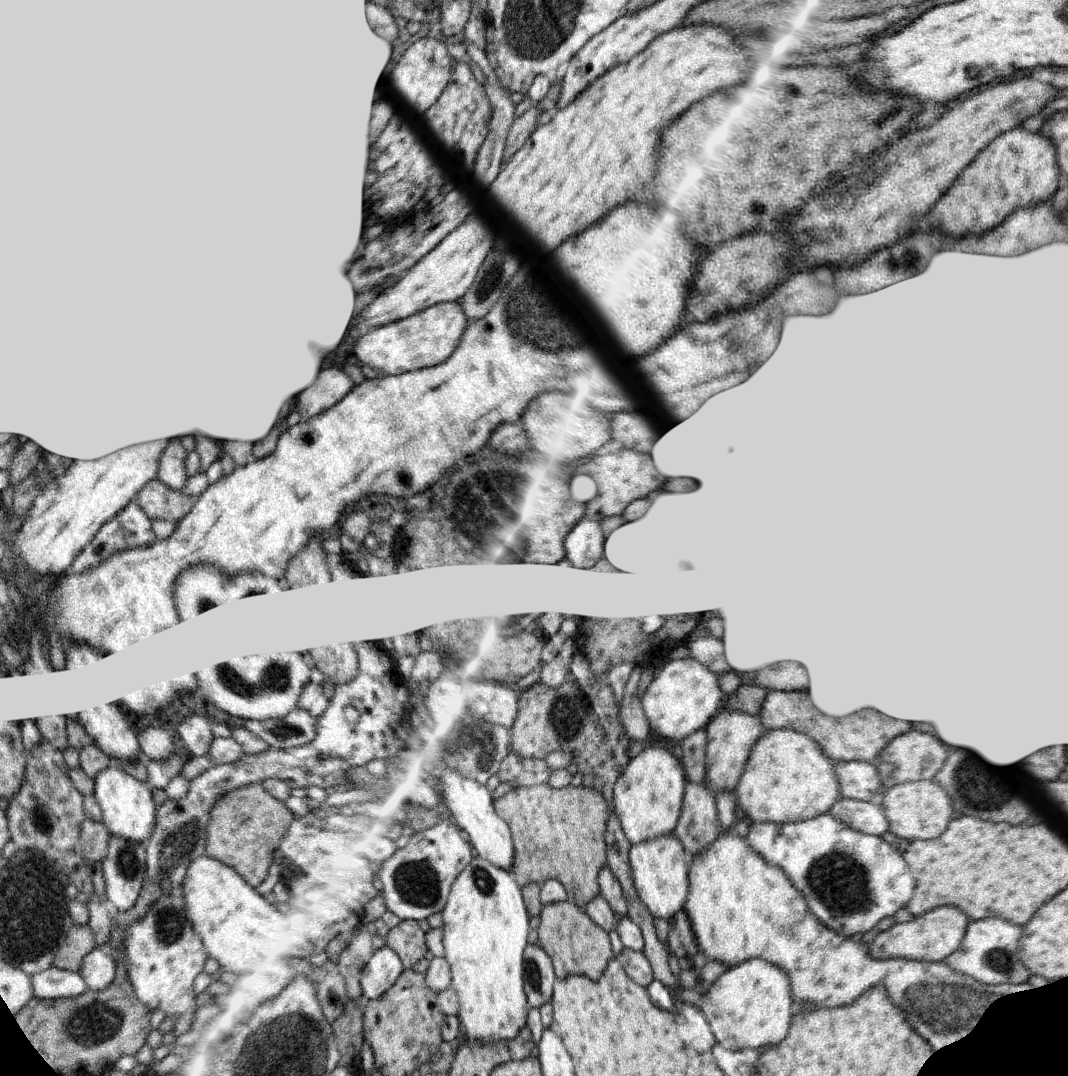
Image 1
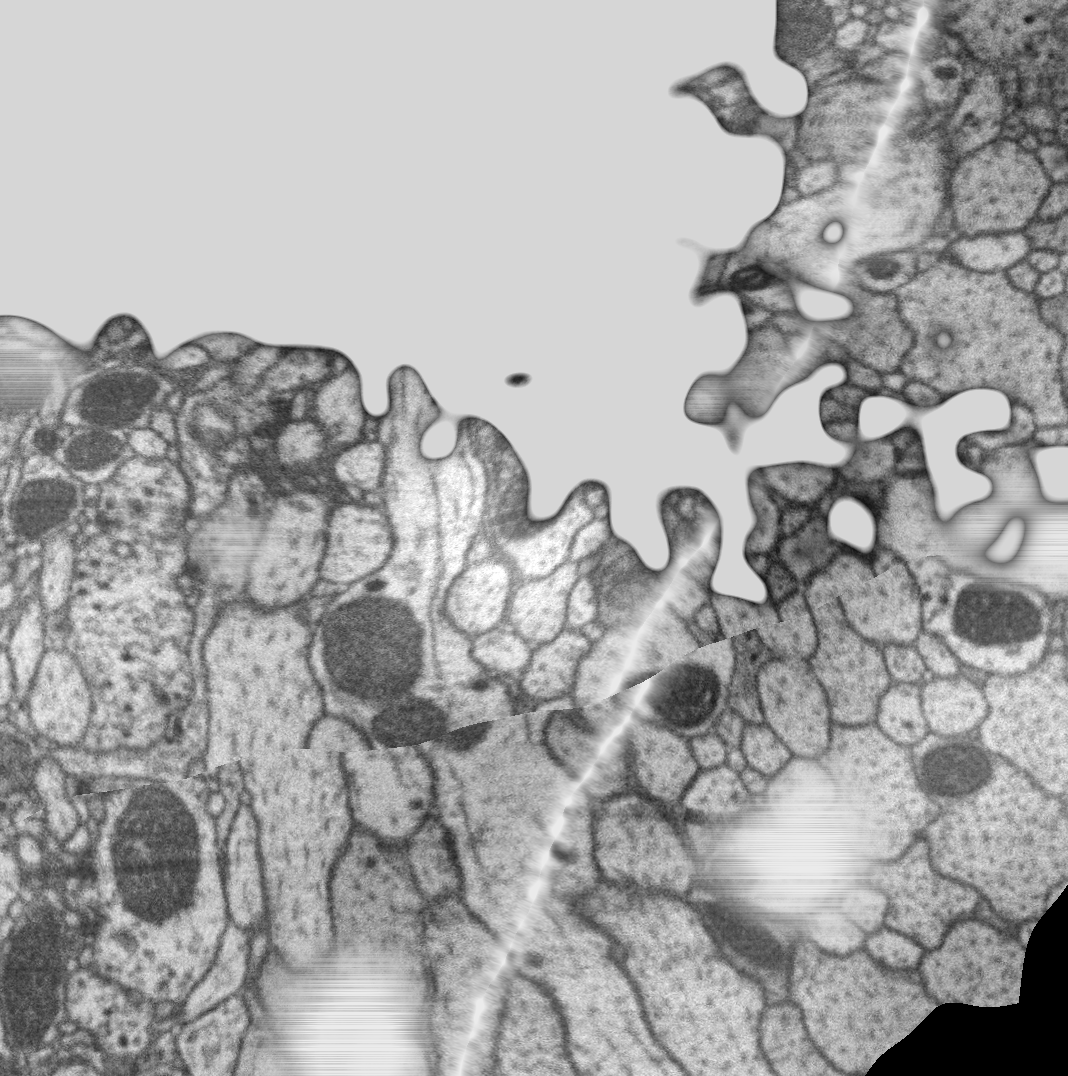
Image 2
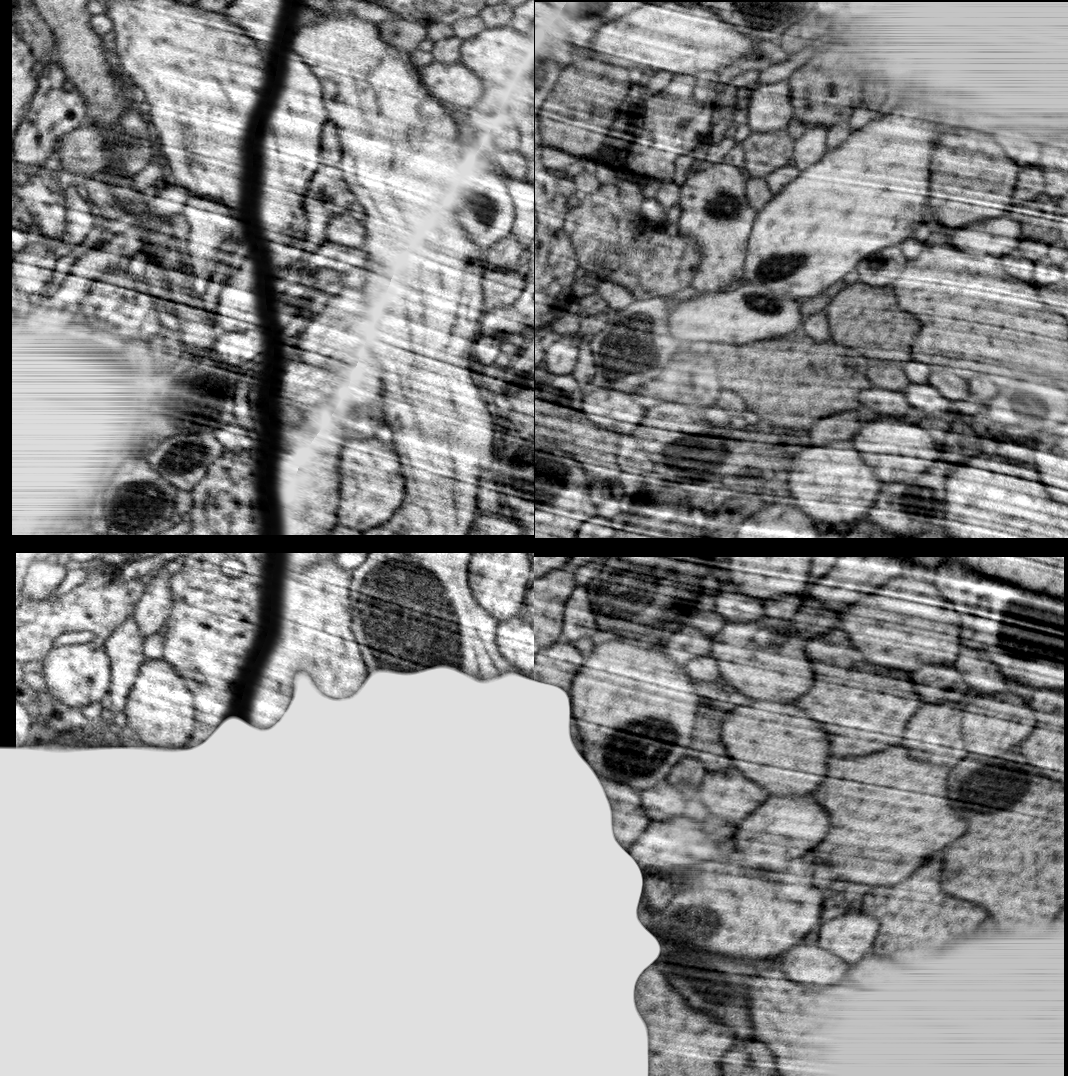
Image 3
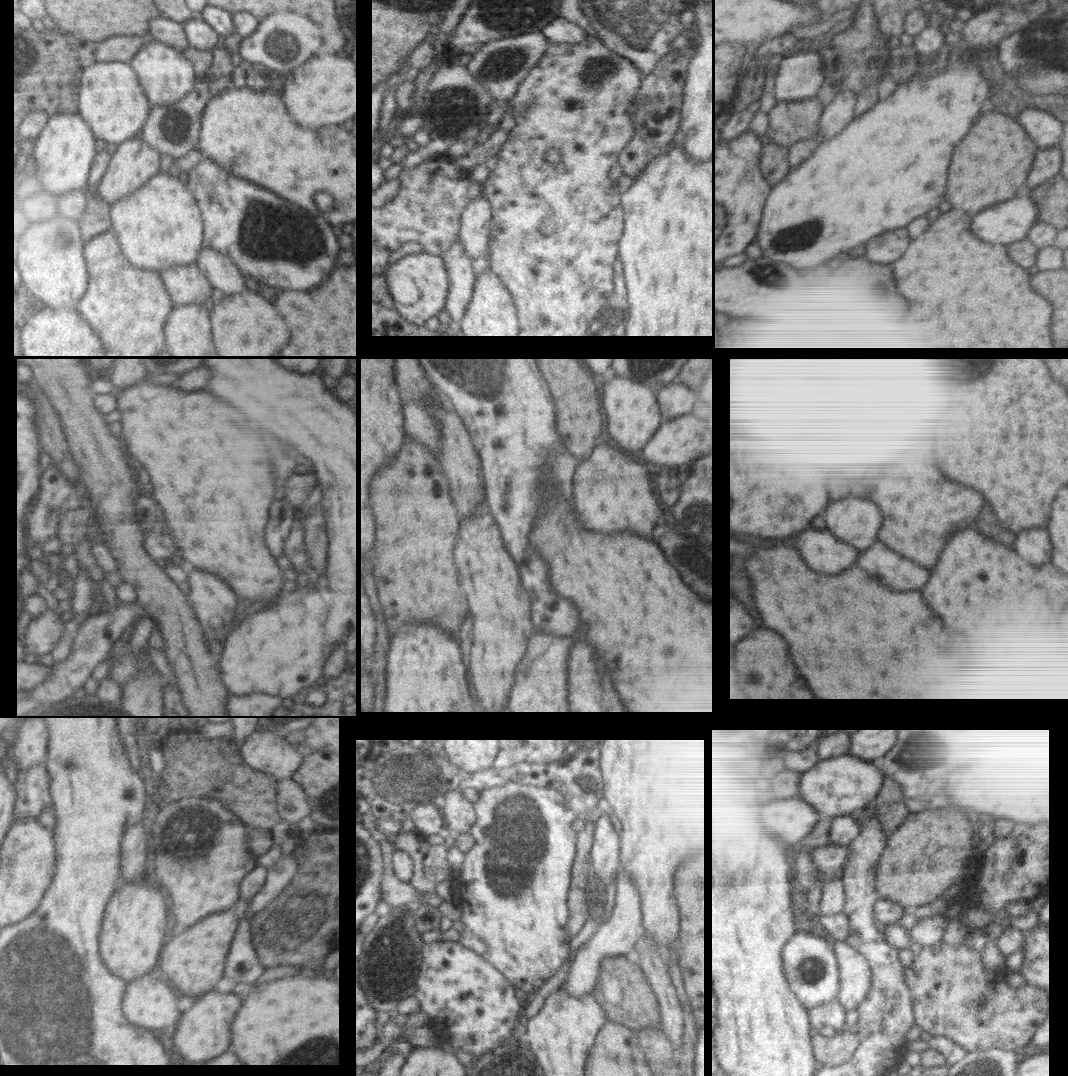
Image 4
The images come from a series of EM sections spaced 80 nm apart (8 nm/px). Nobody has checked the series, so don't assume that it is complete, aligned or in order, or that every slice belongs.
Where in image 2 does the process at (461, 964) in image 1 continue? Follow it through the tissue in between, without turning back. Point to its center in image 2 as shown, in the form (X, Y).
(871, 204)

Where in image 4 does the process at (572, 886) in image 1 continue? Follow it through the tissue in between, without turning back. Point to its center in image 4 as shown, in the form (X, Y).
(96, 0)

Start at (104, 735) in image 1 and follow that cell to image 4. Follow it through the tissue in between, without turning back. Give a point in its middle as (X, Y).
(792, 819)

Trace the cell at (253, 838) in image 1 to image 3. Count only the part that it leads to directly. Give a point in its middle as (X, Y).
(582, 108)

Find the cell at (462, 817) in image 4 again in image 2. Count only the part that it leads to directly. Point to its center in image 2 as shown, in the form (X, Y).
(49, 784)

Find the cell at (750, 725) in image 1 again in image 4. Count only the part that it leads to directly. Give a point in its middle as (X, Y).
(135, 162)

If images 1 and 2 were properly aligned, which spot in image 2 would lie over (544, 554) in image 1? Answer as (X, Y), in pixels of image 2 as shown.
(578, 513)

